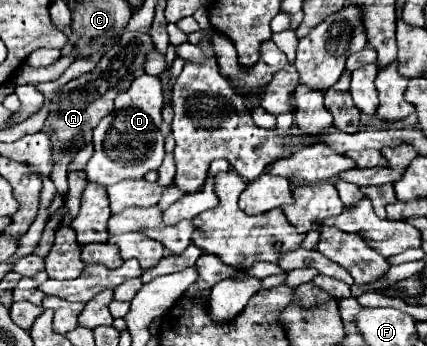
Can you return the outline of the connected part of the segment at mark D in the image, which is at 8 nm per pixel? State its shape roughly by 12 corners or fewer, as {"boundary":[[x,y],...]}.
{"boundary":[[142,74],[94,128],[90,182],[164,158],[162,82]]}

